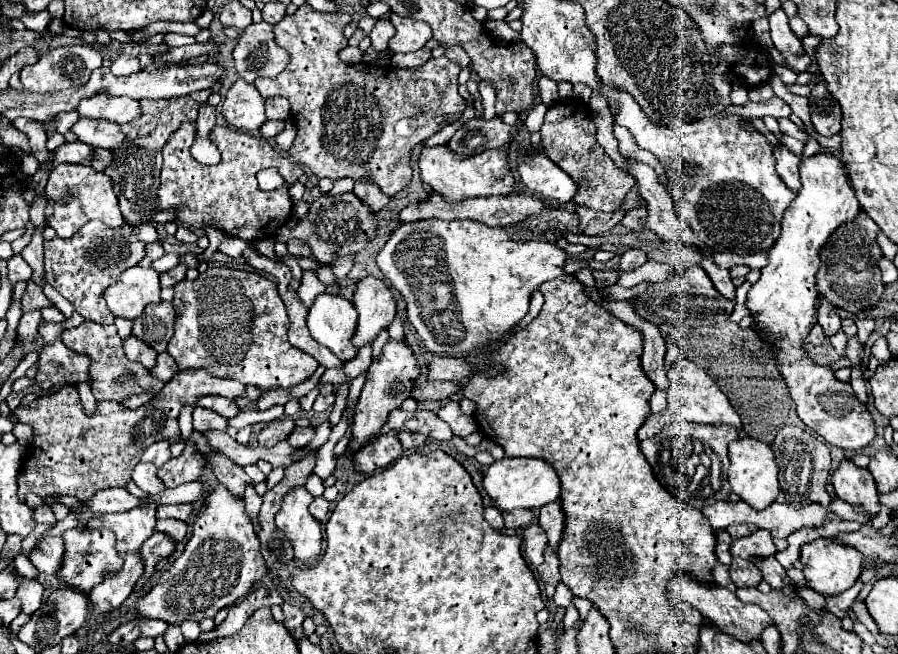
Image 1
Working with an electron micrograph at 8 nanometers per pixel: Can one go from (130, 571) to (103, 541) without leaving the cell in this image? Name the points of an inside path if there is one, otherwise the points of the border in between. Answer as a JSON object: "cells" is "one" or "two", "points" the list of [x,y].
{"cells":"two","points":[[87,594],[99,582],[102,582],[106,573],[115,573],[121,569],[121,555]]}

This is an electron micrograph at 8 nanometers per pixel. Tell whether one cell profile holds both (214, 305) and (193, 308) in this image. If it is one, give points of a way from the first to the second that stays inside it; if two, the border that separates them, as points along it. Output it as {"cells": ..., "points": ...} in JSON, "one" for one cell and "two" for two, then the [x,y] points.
{"cells":"one","points":[[203,306]]}

